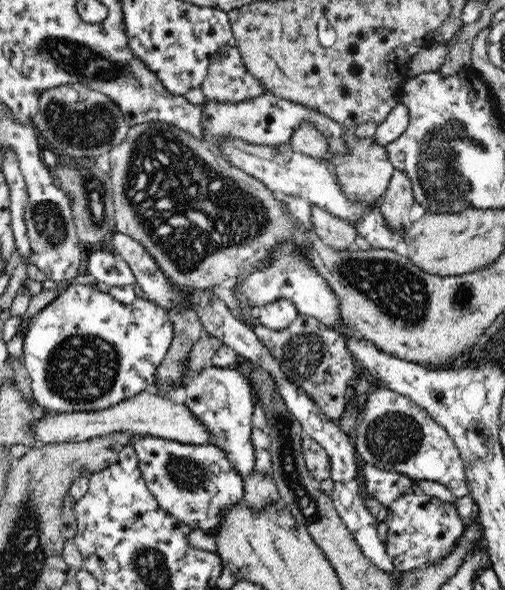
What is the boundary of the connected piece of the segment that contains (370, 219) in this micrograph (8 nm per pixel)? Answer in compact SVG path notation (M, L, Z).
M379 206L360 215L351 225L358 236L365 238L368 244L374 247L396 246L396 242L402 240L403 234L406 232L406 230L402 230L402 232L388 230Z

